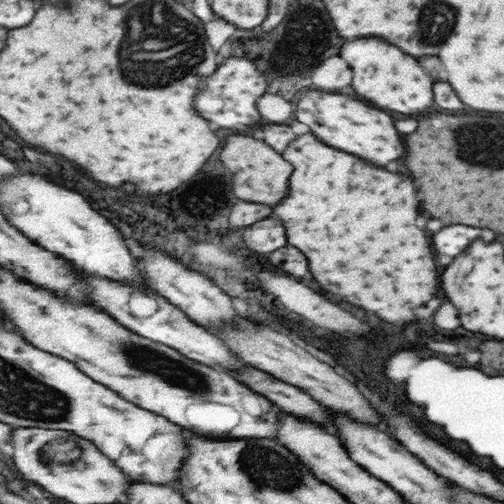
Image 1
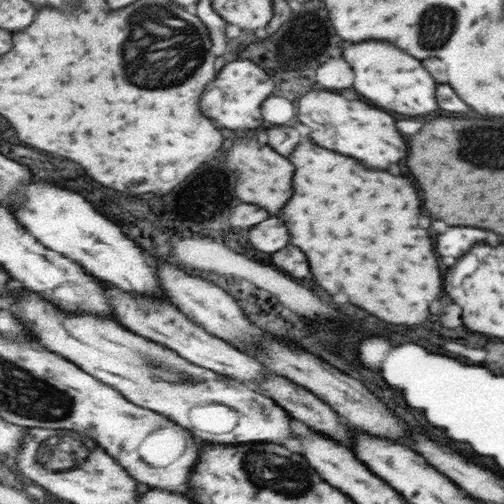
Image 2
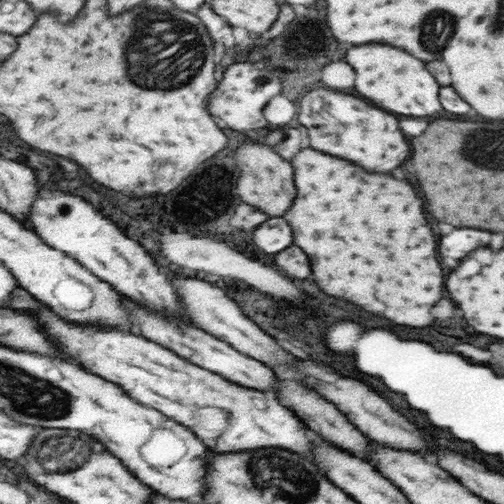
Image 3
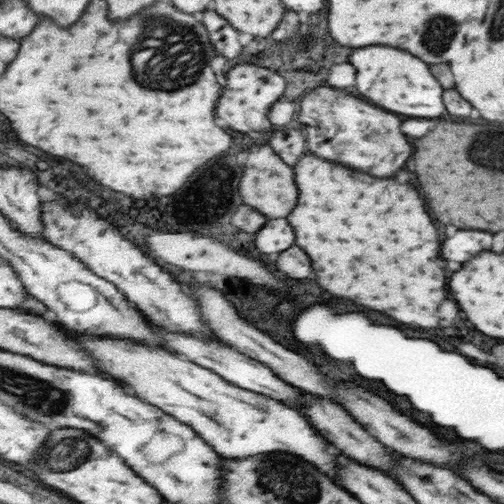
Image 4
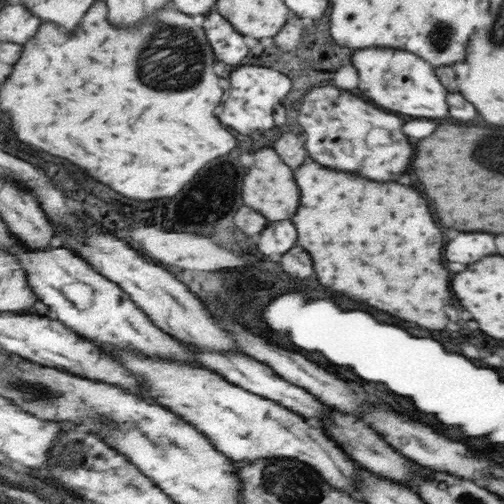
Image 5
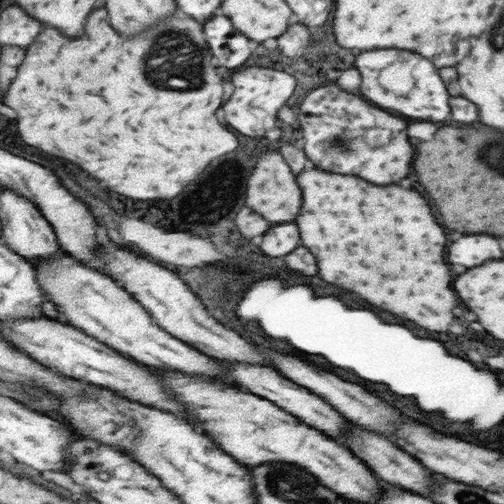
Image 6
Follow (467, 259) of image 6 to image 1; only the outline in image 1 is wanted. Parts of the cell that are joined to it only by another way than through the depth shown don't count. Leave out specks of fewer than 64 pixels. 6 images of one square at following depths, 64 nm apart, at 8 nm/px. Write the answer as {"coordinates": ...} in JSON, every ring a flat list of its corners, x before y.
{"coordinates":[[455,224,455,226,445,226,439,232,435,232,435,250,445,256,457,256,463,252,469,242,479,238,479,228]]}

